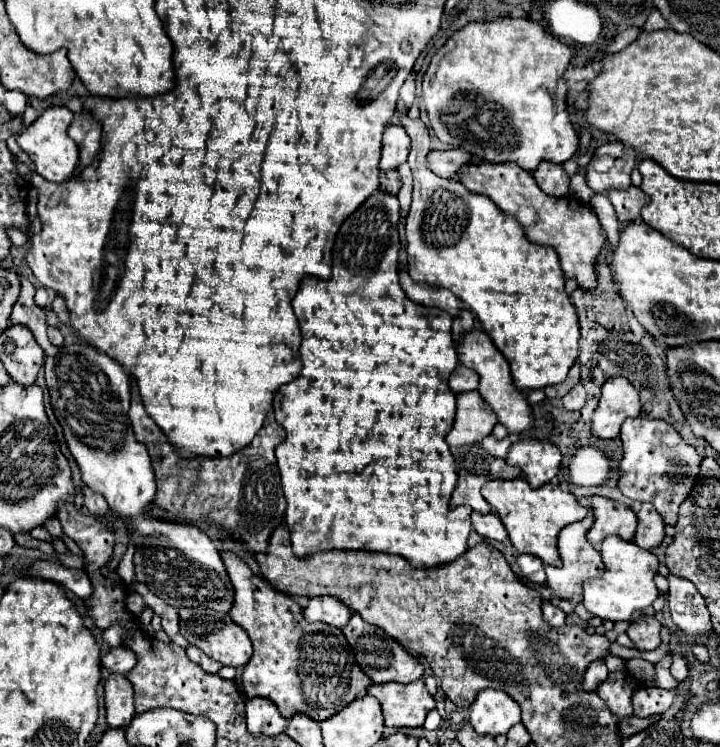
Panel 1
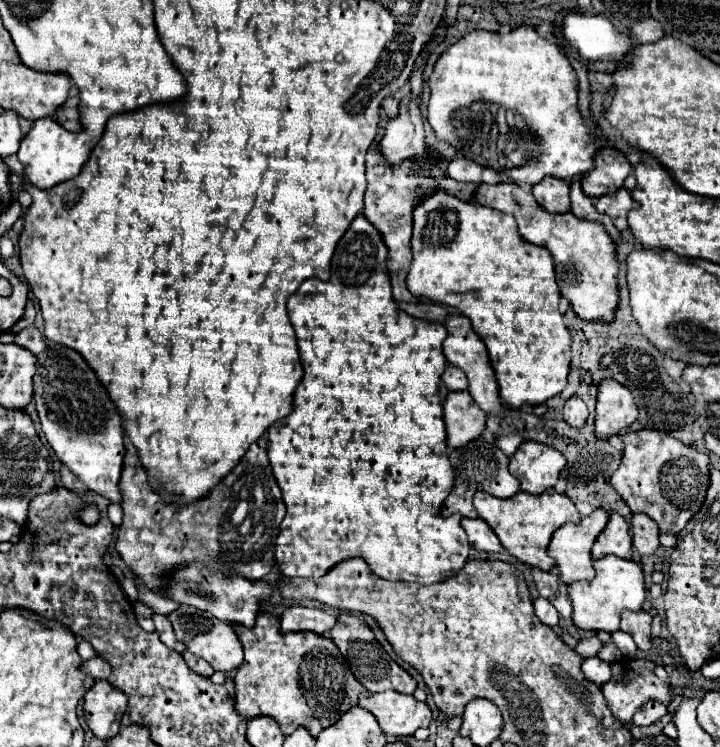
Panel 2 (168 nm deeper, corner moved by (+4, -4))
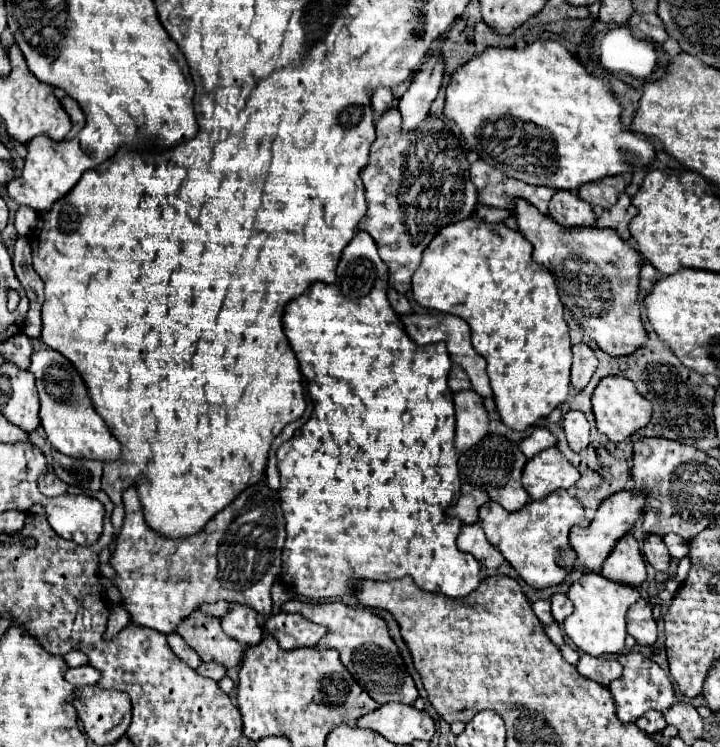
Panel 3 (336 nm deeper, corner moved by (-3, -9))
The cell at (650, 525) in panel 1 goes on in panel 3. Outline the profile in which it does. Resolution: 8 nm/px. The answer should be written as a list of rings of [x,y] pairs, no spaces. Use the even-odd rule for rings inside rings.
[[[647,536],[643,542],[643,554],[655,570],[667,570],[671,556],[669,556],[667,546],[661,536]]]

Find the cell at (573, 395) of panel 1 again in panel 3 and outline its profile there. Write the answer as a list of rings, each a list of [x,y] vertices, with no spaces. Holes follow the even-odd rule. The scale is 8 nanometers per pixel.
[[[567,410],[563,416],[563,428],[567,442],[575,452],[581,452],[589,444],[589,420],[579,410]]]

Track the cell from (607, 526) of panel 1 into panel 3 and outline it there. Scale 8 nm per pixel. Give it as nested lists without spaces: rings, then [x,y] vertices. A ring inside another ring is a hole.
[[[625,534],[617,540],[615,548],[607,556],[601,568],[605,578],[627,582],[633,586],[639,586],[645,580],[645,560],[639,550],[639,542],[633,538],[633,534]]]

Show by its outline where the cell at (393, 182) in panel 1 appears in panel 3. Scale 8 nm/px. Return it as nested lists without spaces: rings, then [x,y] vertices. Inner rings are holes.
[[[393,108],[389,110],[389,114],[377,120],[375,128],[377,140],[371,146],[371,162],[363,170],[363,184],[369,208],[365,218],[361,218],[359,222],[359,230],[369,232],[377,242],[379,256],[389,268],[389,286],[395,288],[399,294],[407,294],[411,290],[411,276],[421,264],[421,252],[431,242],[435,230],[439,230],[439,226],[445,226],[445,222],[457,222],[459,218],[471,216],[477,206],[477,194],[475,186],[471,186],[467,178],[469,162],[455,136],[437,136],[445,130],[445,124],[441,120],[429,118],[421,128],[413,130],[411,134],[403,134],[399,110]]]

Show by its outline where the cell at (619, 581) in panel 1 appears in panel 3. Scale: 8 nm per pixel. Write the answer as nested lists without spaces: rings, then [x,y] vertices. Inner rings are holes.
[[[591,572],[591,574],[583,574],[581,580],[577,580],[569,588],[567,596],[573,602],[575,610],[571,616],[565,618],[563,628],[567,636],[575,642],[575,646],[591,656],[621,652],[625,644],[625,636],[627,636],[625,614],[641,598],[639,588],[621,584],[621,582],[611,582],[603,574]]]

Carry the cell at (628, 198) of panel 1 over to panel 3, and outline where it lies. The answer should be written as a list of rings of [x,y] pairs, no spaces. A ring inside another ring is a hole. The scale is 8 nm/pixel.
[[[623,192],[615,206],[603,210],[603,214],[597,218],[597,226],[599,228],[613,228],[619,232],[619,236],[623,240],[629,240],[631,238],[629,222],[635,214],[637,214],[637,208],[631,204],[631,198]]]

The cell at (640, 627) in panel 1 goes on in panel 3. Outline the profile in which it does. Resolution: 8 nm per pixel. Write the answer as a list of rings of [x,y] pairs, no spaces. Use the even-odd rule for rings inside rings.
[[[639,600],[627,612],[627,632],[635,638],[639,646],[651,646],[657,640],[657,622],[653,620],[653,612],[649,602]]]

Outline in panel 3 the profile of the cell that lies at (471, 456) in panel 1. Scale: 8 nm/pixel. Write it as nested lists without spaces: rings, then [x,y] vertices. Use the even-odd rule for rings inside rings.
[[[487,436],[479,444],[475,444],[471,450],[463,452],[459,456],[461,496],[459,496],[459,504],[453,506],[451,514],[459,518],[463,524],[475,524],[479,520],[477,510],[485,502],[499,502],[509,512],[519,510],[529,500],[529,494],[521,486],[521,470],[525,462],[527,458],[523,456],[523,452],[515,442],[495,438],[495,436]]]

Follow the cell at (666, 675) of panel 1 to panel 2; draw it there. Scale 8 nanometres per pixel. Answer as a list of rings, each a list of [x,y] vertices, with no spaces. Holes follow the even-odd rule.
[[[640,661],[640,667],[634,667],[632,663],[628,663],[628,665],[612,663],[612,679],[602,685],[602,693],[606,697],[606,703],[608,703],[610,711],[612,711],[612,715],[618,721],[630,723],[636,709],[640,709],[640,705],[644,705],[648,701],[662,701],[664,705],[670,705],[670,701],[672,701],[670,685],[656,677],[654,667],[656,665],[652,661]]]

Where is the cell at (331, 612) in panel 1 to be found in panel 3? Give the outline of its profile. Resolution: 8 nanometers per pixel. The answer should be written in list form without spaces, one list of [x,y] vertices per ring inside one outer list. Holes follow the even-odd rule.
[[[279,612],[273,614],[265,626],[265,632],[273,634],[283,650],[293,650],[301,646],[317,646],[317,642],[327,634],[327,628],[307,620],[301,614]]]

